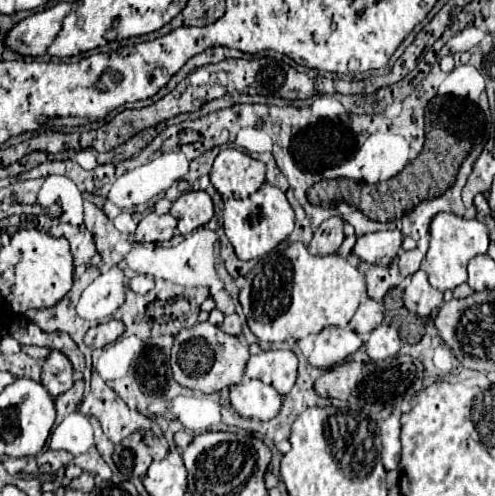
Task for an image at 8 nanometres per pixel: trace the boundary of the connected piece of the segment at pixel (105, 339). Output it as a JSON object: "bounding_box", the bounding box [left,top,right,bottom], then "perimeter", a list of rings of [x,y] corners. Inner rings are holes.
{"bounding_box":[85,321,125,349],"perimeter":[[[109,321],[109,323],[95,325],[87,331],[85,345],[91,349],[101,349],[101,347],[113,343],[117,337],[121,337],[123,331],[125,331],[125,325],[121,321]]]}

